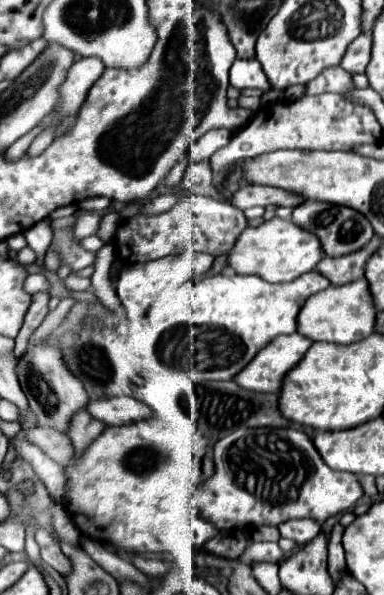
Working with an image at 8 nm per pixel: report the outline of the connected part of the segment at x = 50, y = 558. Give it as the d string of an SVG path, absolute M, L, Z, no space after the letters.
M57 542L49 544L47 548L41 548L41 558L43 558L47 564L51 564L57 572L61 572L63 576L67 576L69 570L71 570L71 564L69 564L69 560L65 558L65 554L61 552L61 548L59 548Z

